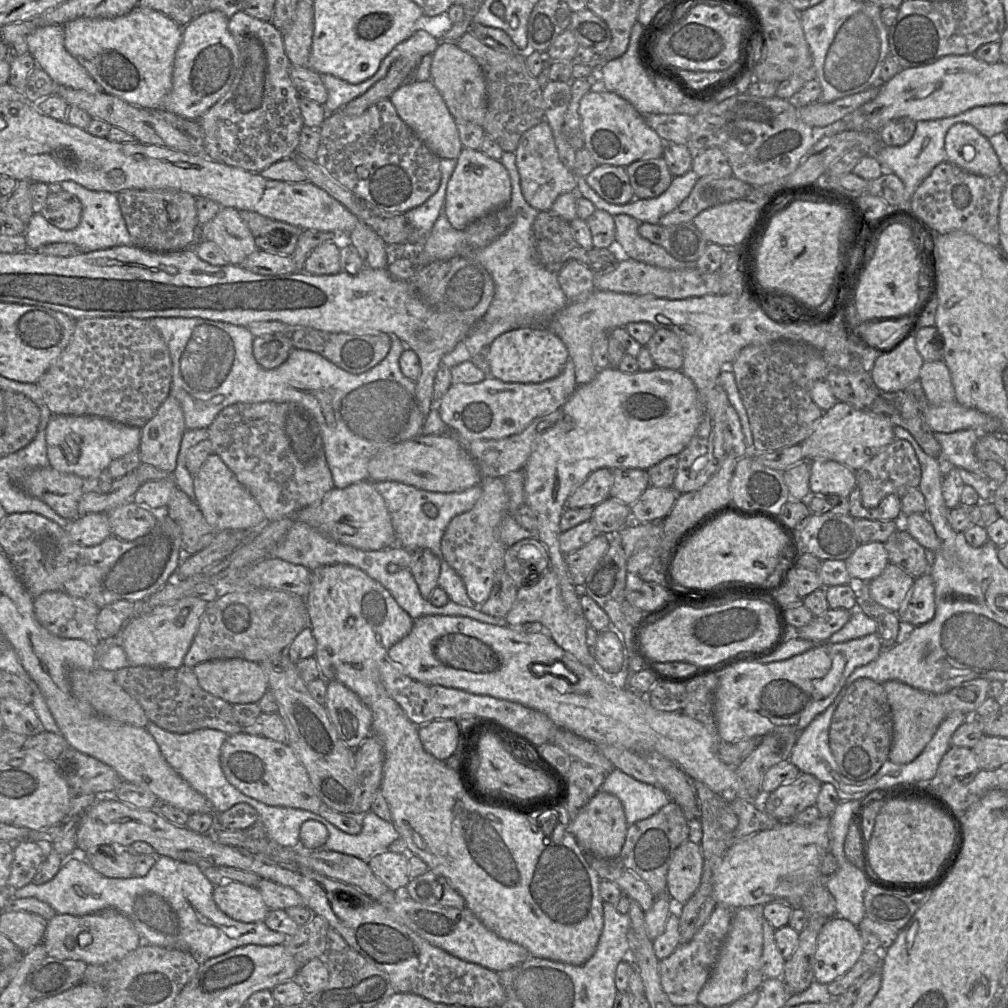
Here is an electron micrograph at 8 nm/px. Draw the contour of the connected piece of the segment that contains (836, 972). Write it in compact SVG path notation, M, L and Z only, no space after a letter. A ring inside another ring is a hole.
M838 916L828 919L817 939L814 980L830 984L848 972L863 951L857 926Z

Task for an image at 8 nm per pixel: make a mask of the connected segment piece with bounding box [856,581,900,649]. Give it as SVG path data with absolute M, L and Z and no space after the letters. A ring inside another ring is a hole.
M869 581L863 583L858 592L857 608L877 624L877 634L883 648L891 648L897 643L900 620L896 613L875 602L869 593Z

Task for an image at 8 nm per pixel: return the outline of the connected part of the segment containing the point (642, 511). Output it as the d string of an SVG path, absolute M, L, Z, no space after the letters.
M649 486L630 506L631 522L645 523L663 520L671 511L677 496L673 488Z

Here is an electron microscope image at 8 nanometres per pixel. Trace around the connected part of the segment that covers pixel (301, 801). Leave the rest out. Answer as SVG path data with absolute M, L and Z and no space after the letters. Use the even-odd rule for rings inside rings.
M245 733L228 736L221 748L220 763L227 781L250 798L269 806L313 812L350 835L357 835L362 830L360 817L336 812L321 800L307 770L286 743Z

